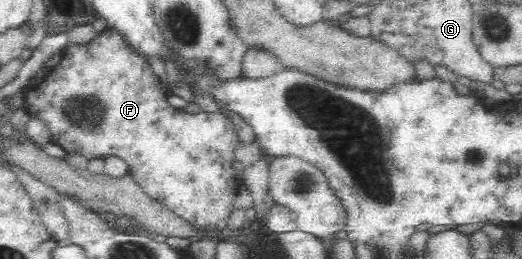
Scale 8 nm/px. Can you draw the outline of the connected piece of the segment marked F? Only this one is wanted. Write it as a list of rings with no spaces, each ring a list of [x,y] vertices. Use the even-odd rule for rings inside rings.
[[[105,29],[93,41],[85,45],[65,46],[60,52],[53,55],[49,61],[44,63],[23,90],[25,91],[25,107],[27,111],[31,115],[37,114],[49,122],[52,136],[55,138],[54,143],[61,145],[65,151],[83,153],[89,159],[92,158],[93,154],[97,153],[102,153],[105,157],[117,155],[128,163],[128,174],[139,184],[145,194],[162,203],[175,216],[185,220],[189,226],[203,232],[218,232],[227,225],[229,215],[235,209],[234,199],[237,189],[244,183],[244,171],[246,168],[246,165],[237,161],[233,155],[235,147],[240,143],[234,122],[223,112],[201,110],[199,113],[189,114],[173,107],[169,103],[164,84],[161,83],[161,80],[153,72],[153,68],[147,63],[146,56],[135,51],[119,30]]]

